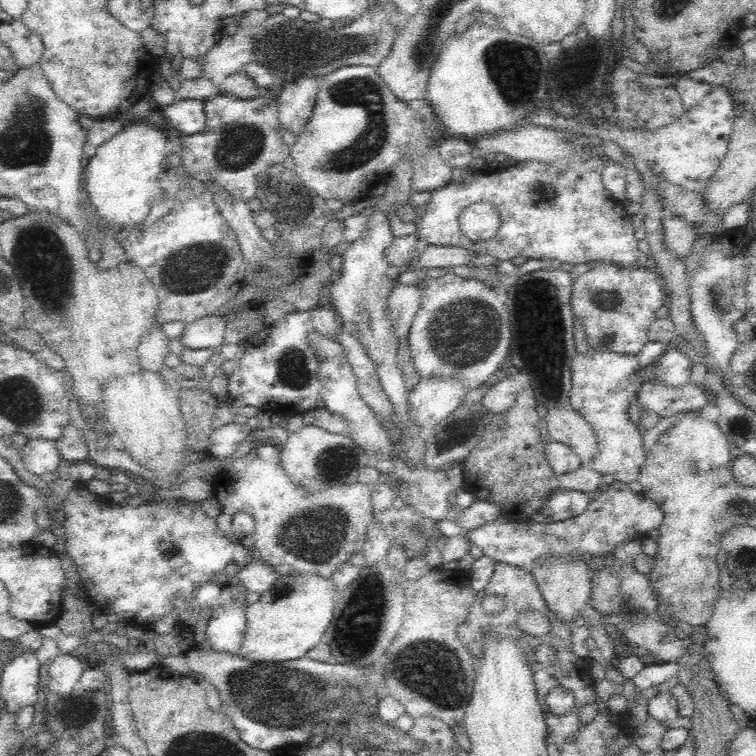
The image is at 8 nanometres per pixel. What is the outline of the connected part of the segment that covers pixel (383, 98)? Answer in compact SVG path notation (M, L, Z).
M366 66L340 68L320 78L320 88L312 117L304 132L298 134L294 145L290 148L290 156L294 163L293 171L307 188L324 201L337 199L347 205L365 201L376 180L380 180L380 176L386 176L390 172L390 167L400 157L406 157L412 167L412 191L432 192L451 182L453 167L446 164L440 156L438 144L435 143L434 146L429 144L425 132L426 123L422 121L422 116L410 108L408 103L398 100L374 68Z

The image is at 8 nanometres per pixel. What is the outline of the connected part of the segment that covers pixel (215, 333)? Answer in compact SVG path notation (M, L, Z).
M202 316L194 322L185 323L181 343L185 348L198 350L200 348L225 348L224 329L227 326L227 316Z

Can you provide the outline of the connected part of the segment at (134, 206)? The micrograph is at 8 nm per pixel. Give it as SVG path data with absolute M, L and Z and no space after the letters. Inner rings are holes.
M132 119L129 125L101 144L96 152L89 158L89 163L83 169L87 199L96 209L97 215L113 229L134 228L142 225L146 220L159 189L159 174L161 164L169 154L169 142L162 130L150 125L146 119Z

